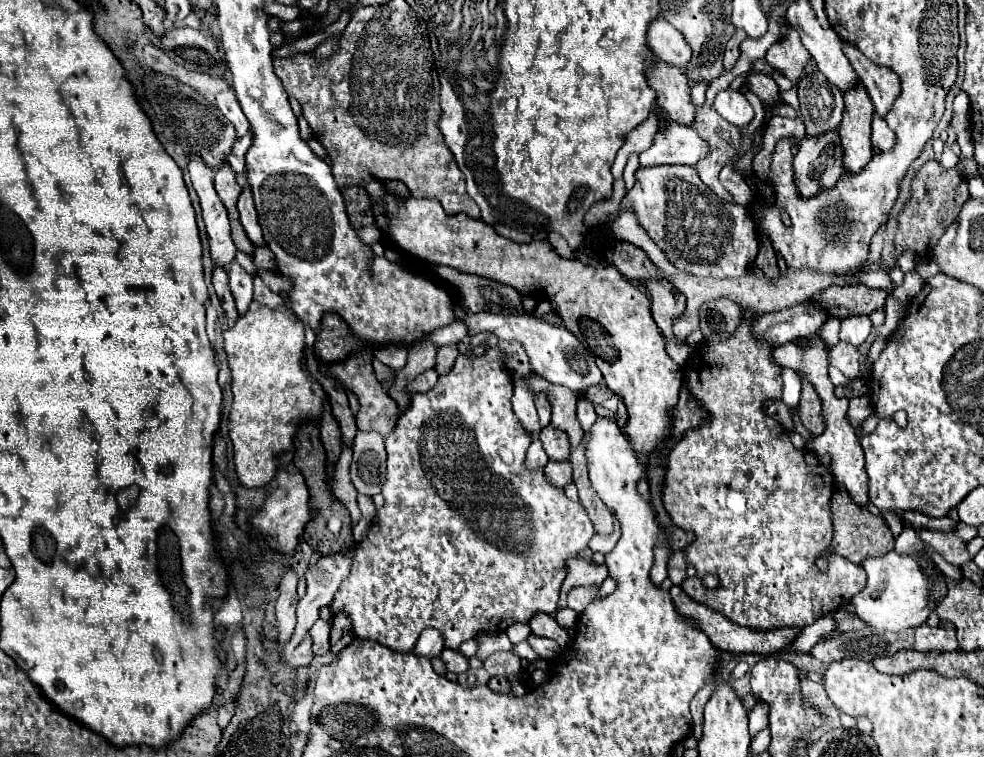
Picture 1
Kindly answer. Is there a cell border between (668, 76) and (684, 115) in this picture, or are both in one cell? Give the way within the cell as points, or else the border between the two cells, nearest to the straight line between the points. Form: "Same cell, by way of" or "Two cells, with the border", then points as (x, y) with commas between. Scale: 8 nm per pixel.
Same cell, by way of (681, 102)

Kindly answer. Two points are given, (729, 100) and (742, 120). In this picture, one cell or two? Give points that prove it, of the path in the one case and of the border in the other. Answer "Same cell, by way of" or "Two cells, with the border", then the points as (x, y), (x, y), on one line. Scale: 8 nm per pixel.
Same cell, by way of (728, 111)

